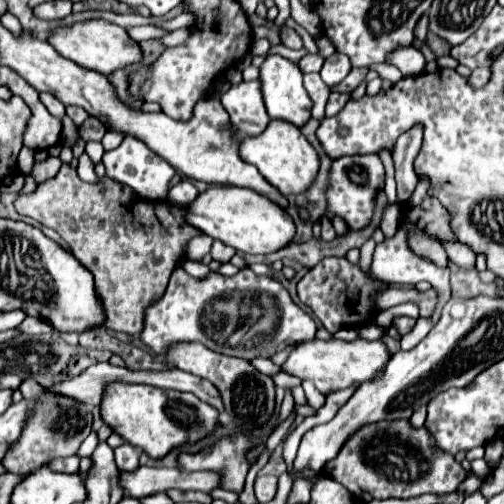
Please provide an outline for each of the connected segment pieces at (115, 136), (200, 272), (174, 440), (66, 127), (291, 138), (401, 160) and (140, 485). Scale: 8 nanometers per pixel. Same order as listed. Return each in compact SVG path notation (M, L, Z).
M107 131L101 141L104 150L108 151L118 147L124 139L124 137L125 136L124 134L122 134L122 132Z
M186 260L186 262L182 264L182 268L184 268L192 278L202 278L202 276L206 276L206 274L210 272L210 268L208 268L206 264L202 264L200 260Z
M110 384L102 398L102 420L112 426L128 444L140 446L152 460L162 460L176 446L196 444L198 440L212 436L216 430L220 412L196 398L190 392L158 390L146 384Z
M67 115L62 119L62 124L61 142L63 145L72 147L79 138L78 129Z
M272 120L268 128L258 138L242 138L242 158L250 164L254 164L260 174L276 186L284 196L290 194L304 194L316 180L320 170L320 156L312 148L312 144L306 140L306 136L296 128L294 124L286 120Z
M414 124L410 130L406 130L394 144L394 166L396 166L396 184L398 184L398 204L406 200L406 196L412 194L418 176L414 174L414 160L422 148L422 126Z
M140 466L134 472L120 472L120 486L130 498L146 498L168 490L200 490L210 494L222 486L222 476L216 472L186 472L178 468L148 468Z

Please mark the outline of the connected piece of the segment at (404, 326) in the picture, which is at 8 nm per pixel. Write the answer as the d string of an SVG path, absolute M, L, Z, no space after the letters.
M396 316L396 318L392 320L392 326L396 326L402 336L408 334L408 332L414 328L414 324L416 324L416 320L414 320L414 318L408 318L408 316Z

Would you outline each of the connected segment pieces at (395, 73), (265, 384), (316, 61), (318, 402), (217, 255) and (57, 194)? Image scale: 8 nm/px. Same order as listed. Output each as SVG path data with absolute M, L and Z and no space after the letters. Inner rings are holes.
M386 63L372 64L372 66L369 66L369 69L375 70L382 79L388 79L393 83L403 78L402 73L397 67Z
M188 342L182 346L174 346L174 350L170 350L170 354L166 354L166 364L170 364L170 366L174 364L176 368L180 368L184 372L210 380L220 390L220 396L224 402L224 412L228 414L228 418L240 432L258 434L272 420L274 410L276 410L274 380L272 380L272 376L258 372L248 360L224 356L224 354L202 348L198 342L194 342L194 344Z
M306 54L306 56L300 58L300 62L298 62L298 66L300 66L300 70L302 70L304 74L306 74L306 72L320 72L322 64L324 64L324 58L318 56L318 54Z
M302 382L302 388L304 388L306 398L308 398L308 404L310 404L312 408L322 408L322 406L324 406L326 396L324 396L324 394L318 394L318 390L314 390L314 384Z
M214 240L214 244L212 244L212 258L214 260L220 260L220 262L228 262L234 254L236 254L236 250L234 248L230 248L230 246L226 246L224 242L220 242L220 240Z
M62 164L60 172L54 178L38 184L34 192L30 194L20 192L14 200L14 208L20 216L30 216L38 224L56 230L68 242L72 254L96 278L98 296L104 300L104 306L106 306L106 316L108 316L106 328L120 330L126 334L138 334L138 330L142 328L142 310L146 308L146 302L154 302L154 298L158 298L158 294L166 290L166 282L170 280L170 274L174 272L178 262L186 258L188 242L194 236L202 236L198 228L186 222L188 206L168 204L166 200L164 202L150 202L144 198L140 200L138 194L130 186L120 184L108 176L100 178L96 184L82 182L78 174L70 168L70 164ZM138 204L150 206L150 218L140 216L140 212L136 210Z

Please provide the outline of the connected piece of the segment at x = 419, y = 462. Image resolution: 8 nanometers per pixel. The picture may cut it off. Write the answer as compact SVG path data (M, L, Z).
M376 422L364 426L346 442L334 462L324 470L330 478L350 490L356 500L386 500L386 498L414 498L420 494L448 494L466 478L466 470L450 458L438 454L430 434L424 428L414 430L408 422Z

